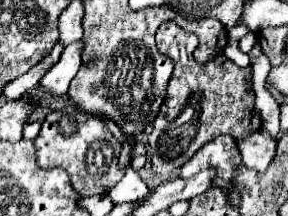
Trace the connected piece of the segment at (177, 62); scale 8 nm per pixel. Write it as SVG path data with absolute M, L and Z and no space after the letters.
M164 22L156 32L158 50L174 60L174 72L168 82L166 98L148 136L152 172L164 180L172 178L198 148L216 136L228 134L238 140L260 128L260 114L254 108L254 96L246 88L246 80L252 78L252 70L236 66L224 54L216 56L210 64L196 64L192 58L195 41L199 41L195 34L182 30L174 22Z

